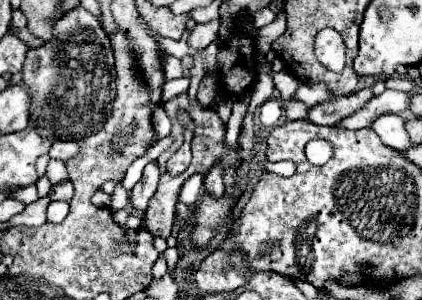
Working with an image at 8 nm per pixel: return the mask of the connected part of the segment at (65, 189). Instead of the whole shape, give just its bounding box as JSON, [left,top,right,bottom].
[51,181,73,201]

